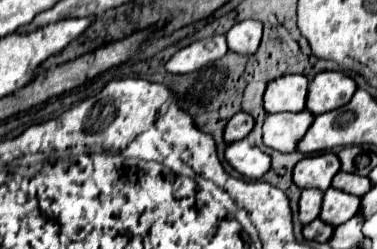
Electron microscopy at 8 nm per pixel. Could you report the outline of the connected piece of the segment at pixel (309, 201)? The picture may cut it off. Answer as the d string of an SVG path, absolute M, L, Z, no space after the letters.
M302 191L300 195L300 213L298 213L298 219L302 225L314 221L320 213L320 203L322 203L322 191Z

